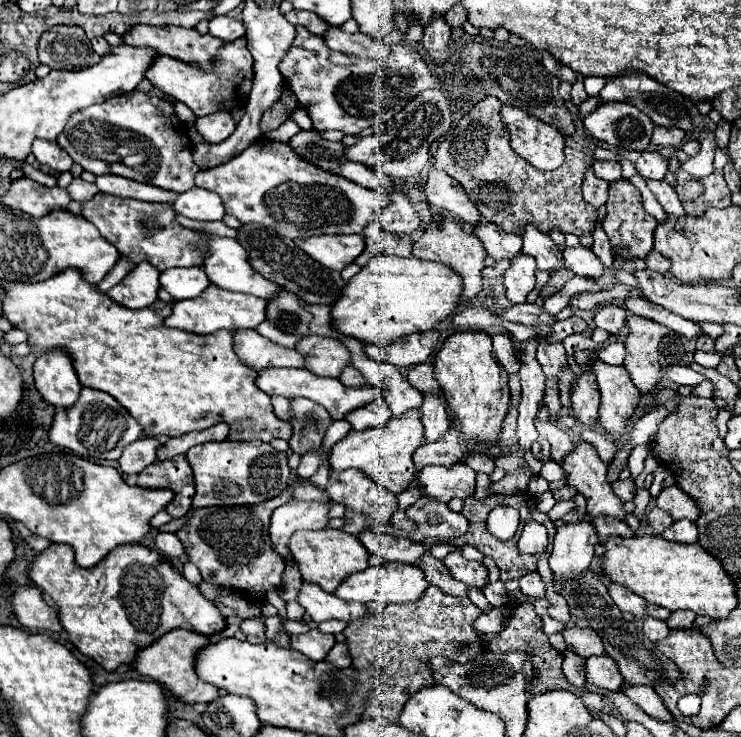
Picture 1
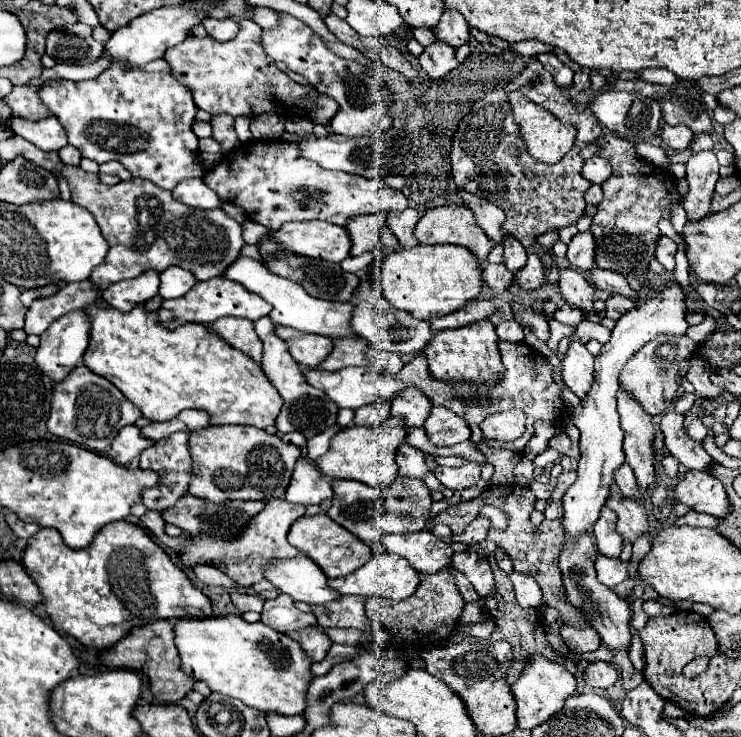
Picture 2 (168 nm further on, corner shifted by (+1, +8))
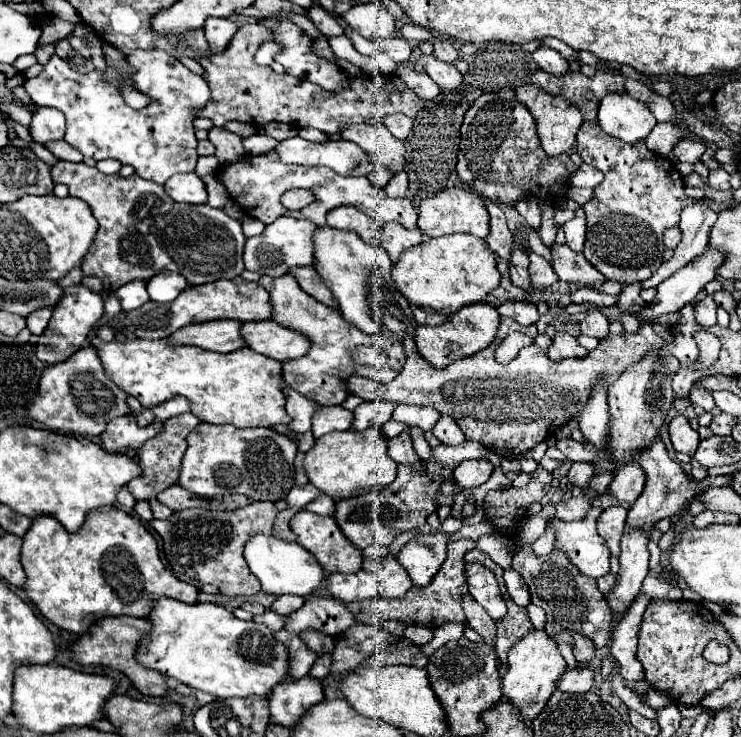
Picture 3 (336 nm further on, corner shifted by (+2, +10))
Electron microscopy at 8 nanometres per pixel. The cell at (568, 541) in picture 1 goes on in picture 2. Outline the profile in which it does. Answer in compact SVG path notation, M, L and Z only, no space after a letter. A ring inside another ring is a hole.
M677 282L667 284L665 292L637 304L633 310L629 310L615 322L609 342L603 344L601 354L595 358L595 382L591 386L591 392L587 394L587 398L581 400L579 408L575 408L571 416L573 424L581 432L581 438L579 438L581 458L579 458L579 468L577 468L577 480L573 486L569 486L569 490L563 496L565 514L561 518L561 524L563 524L567 542L573 544L577 538L581 538L595 526L599 512L609 496L613 472L625 462L625 454L621 450L623 430L619 428L619 414L615 408L617 406L615 394L619 390L621 368L643 344L653 340L655 336L659 334L685 336L687 328L689 324L685 320L685 294Z

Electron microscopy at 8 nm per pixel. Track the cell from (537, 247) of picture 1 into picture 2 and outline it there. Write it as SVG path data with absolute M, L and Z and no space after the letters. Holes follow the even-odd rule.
M559 268L559 290L567 304L593 314L595 288L587 282L587 278L581 272Z

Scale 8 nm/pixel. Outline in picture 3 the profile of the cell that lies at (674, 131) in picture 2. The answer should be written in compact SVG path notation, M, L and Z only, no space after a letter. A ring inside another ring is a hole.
M686 138L686 140L680 140L674 148L674 156L680 160L680 162L688 162L688 164L694 164L702 158L702 154L706 152L706 144L698 138Z

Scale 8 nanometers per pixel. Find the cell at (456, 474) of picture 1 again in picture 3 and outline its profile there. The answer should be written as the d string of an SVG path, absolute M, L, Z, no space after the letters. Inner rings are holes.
M466 460L454 468L454 482L460 488L476 488L492 474L492 464L486 460Z

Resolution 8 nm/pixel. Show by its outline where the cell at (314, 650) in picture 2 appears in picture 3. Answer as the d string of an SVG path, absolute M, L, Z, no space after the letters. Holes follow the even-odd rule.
M286 630L276 632L276 640L282 640L282 644L286 644L286 648L288 648L290 678L292 680L304 678L310 672L310 668L312 668L312 664L316 660L316 654L306 648L306 644L300 640L300 636L290 634Z

